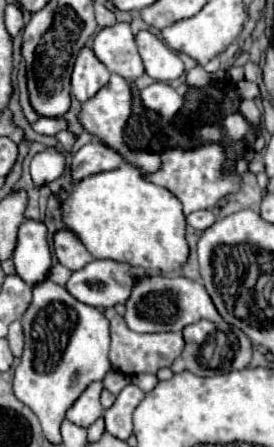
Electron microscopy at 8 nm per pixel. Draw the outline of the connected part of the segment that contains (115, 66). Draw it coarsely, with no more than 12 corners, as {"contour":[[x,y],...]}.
{"contour":[[125,22],[99,30],[93,54],[129,82],[145,72]]}

